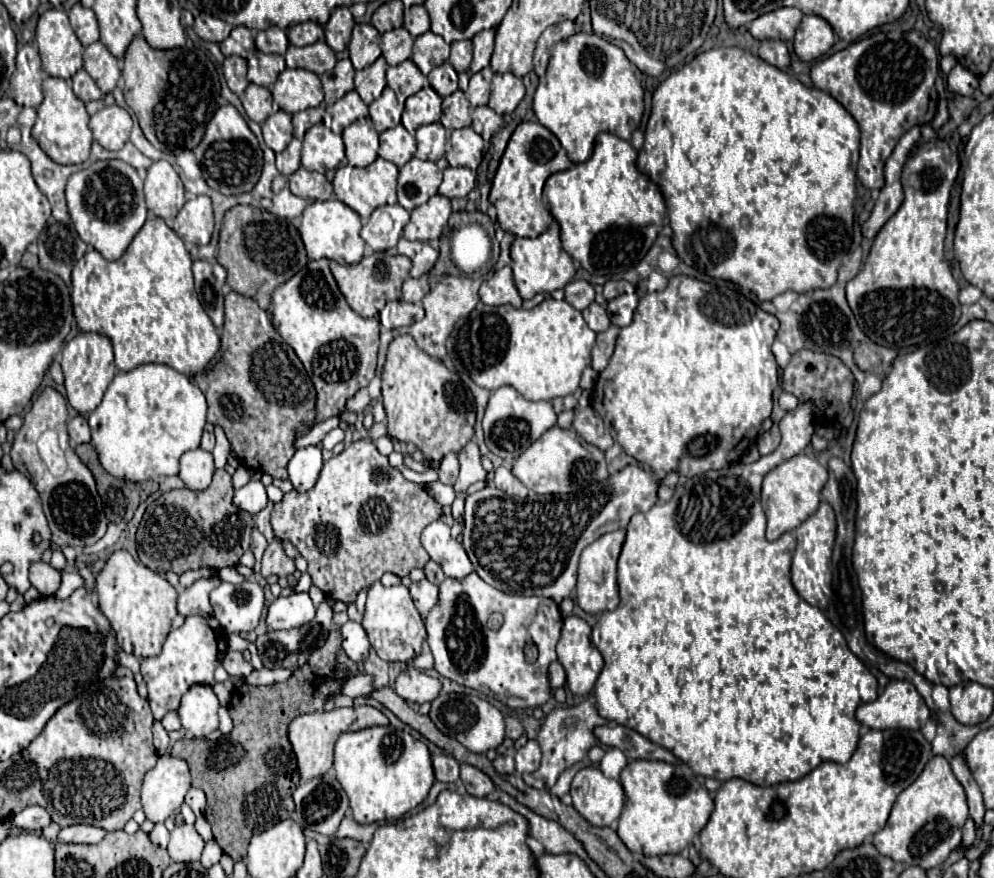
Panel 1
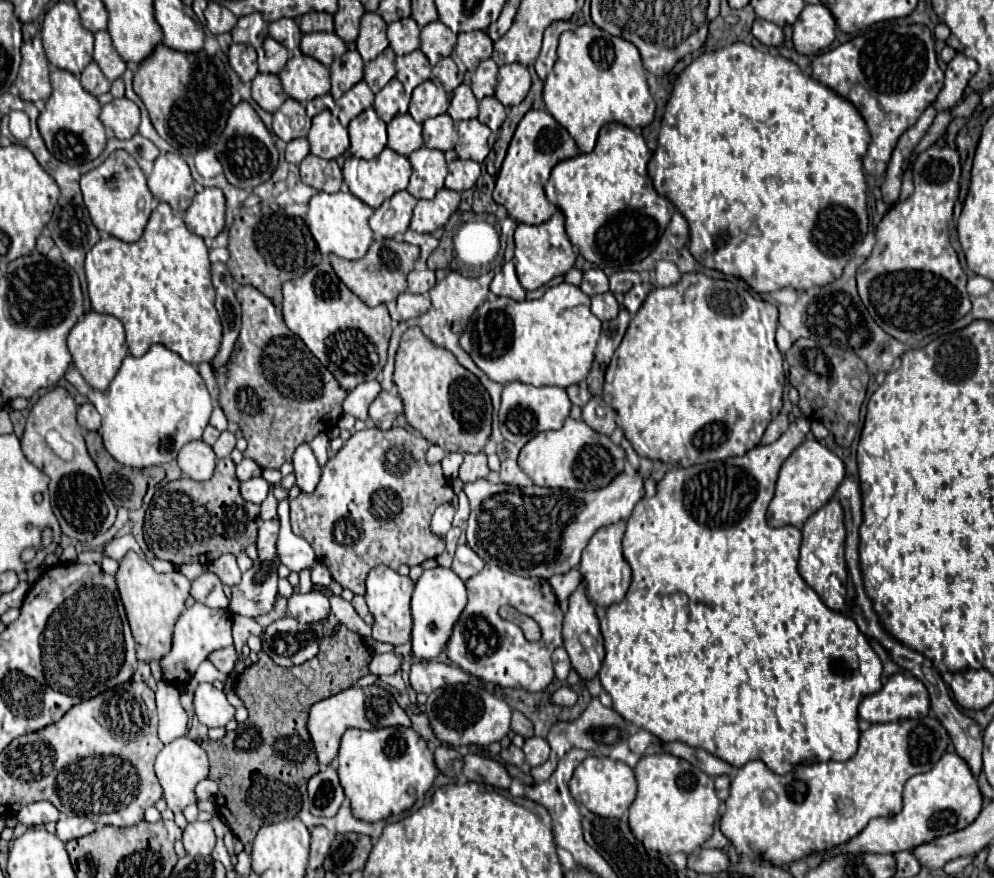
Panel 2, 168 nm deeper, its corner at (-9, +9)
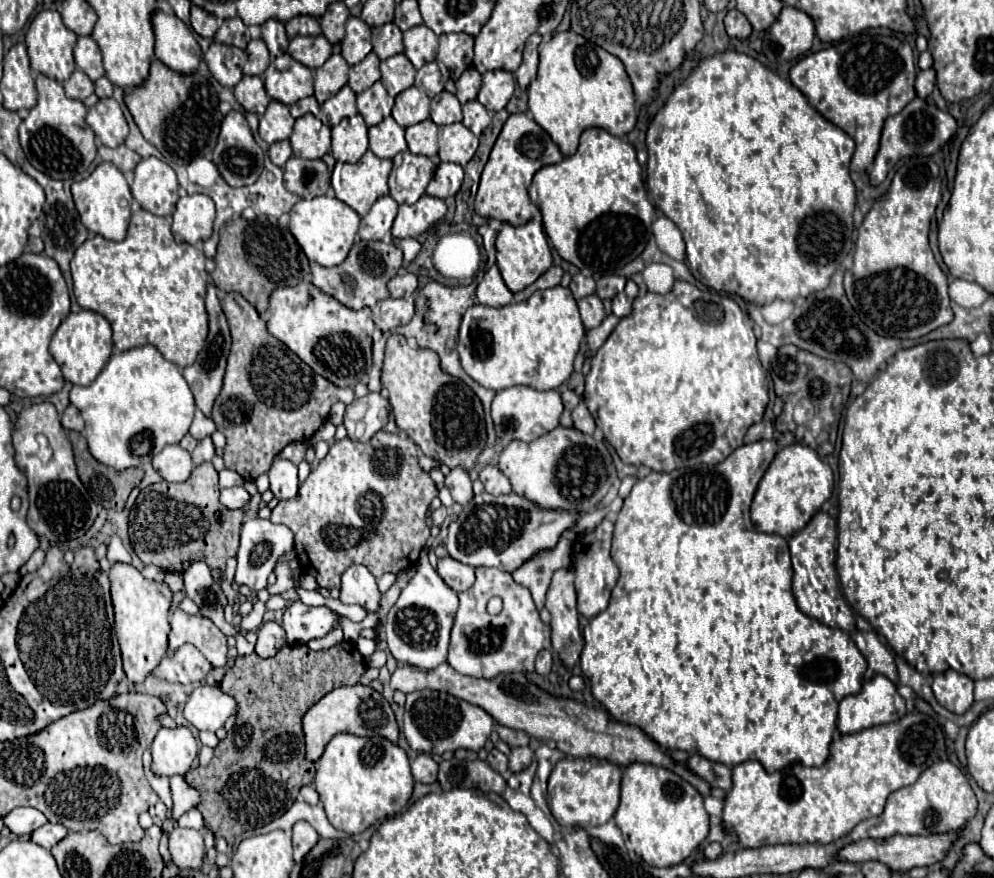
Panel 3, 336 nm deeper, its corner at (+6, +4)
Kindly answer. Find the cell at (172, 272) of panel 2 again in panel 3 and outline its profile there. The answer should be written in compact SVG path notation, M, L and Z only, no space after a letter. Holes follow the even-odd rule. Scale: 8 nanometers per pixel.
M150 211L132 213L128 235L124 241L110 241L100 235L88 237L74 253L72 259L72 279L74 295L80 307L92 309L104 315L114 331L114 347L118 351L128 351L140 345L154 345L168 361L178 367L188 367L196 361L206 335L208 335L208 315L204 309L208 271L206 255L188 243L176 243L170 231L170 219L158 217Z

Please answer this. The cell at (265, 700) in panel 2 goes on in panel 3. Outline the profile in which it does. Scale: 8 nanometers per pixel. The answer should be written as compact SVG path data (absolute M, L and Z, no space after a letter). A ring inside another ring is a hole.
M340 641L334 647L320 649L320 651L310 651L306 645L286 645L284 649L280 649L280 653L276 653L276 657L270 659L262 659L256 653L236 659L236 663L226 671L220 683L222 691L238 701L236 725L232 731L228 731L226 739L222 739L214 749L214 757L210 765L196 767L186 775L186 783L198 789L200 793L198 809L204 815L206 827L212 829L214 835L220 835L228 841L228 845L234 845L238 835L274 821L276 817L284 815L292 807L300 787L310 785L314 779L314 763L310 763L304 757L304 733L302 733L304 713L332 689L342 687L346 683L356 685L364 671L366 671L364 657L358 653L356 643L352 641ZM226 777L242 777L250 781L242 781L242 783L230 781L230 785L226 785ZM250 801L252 807L258 807L258 817L266 817L266 819L252 819Z

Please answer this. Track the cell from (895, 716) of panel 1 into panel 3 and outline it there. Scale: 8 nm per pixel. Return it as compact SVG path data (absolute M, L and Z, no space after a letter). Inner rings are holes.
M876 675L874 679L870 679L862 685L858 695L848 695L840 701L836 727L840 733L858 733L858 731L864 731L864 729L870 729L876 725L898 721L904 715L906 715L906 705L904 705L904 699L898 695L894 683L884 675Z

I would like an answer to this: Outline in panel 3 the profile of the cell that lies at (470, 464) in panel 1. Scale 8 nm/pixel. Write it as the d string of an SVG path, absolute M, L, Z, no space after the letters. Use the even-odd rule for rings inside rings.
M456 467L456 469L452 469L446 475L446 487L450 489L452 499L456 503L460 503L460 505L466 505L474 497L474 493L472 493L472 481L470 481L468 473L462 467Z

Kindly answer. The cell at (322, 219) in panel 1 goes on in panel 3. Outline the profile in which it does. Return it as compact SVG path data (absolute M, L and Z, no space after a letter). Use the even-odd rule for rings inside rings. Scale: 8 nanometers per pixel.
M314 197L314 199L300 199L292 209L290 209L290 231L296 237L298 245L306 253L310 261L316 261L318 265L324 267L334 267L340 265L356 237L360 225L360 217L354 209L350 209L346 203L342 203L336 197Z

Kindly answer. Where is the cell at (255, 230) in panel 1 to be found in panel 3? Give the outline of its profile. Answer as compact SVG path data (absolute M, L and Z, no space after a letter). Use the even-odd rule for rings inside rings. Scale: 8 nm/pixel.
M236 217L220 229L220 243L214 259L216 269L210 273L210 277L218 289L226 293L240 293L248 303L256 307L260 315L264 315L268 309L268 297L274 289L300 283L302 269L298 255L300 247L288 229L284 233L276 223L266 223L258 219L246 221L242 217Z

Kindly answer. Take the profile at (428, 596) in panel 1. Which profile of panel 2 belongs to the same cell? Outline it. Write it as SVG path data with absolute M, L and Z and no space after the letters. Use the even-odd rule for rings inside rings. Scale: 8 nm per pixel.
M437 566L433 570L423 572L423 576L415 584L415 592L411 600L411 614L413 614L411 644L413 644L413 654L417 658L431 660L445 650L445 644L451 636L451 628L457 622L459 614L463 612L465 604L467 604L465 584L453 570Z

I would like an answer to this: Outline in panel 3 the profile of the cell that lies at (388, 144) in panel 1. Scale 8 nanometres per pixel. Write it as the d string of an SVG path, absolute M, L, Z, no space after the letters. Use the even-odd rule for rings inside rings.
M386 117L382 123L370 127L368 137L370 137L370 151L376 157L392 159L396 153L408 149L404 129L392 117Z

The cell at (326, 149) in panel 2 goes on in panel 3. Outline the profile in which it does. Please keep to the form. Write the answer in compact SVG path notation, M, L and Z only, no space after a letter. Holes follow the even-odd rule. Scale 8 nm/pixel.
M306 113L296 119L290 145L300 159L320 159L330 151L330 127L322 125L312 113Z

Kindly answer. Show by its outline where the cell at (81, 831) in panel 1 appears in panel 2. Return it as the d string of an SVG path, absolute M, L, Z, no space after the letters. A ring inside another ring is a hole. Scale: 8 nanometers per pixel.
M61 816L59 822L57 822L57 836L67 842L67 840L73 840L73 838L81 838L81 836L87 836L91 832L95 832L95 822L87 820L87 818L81 818L81 816Z

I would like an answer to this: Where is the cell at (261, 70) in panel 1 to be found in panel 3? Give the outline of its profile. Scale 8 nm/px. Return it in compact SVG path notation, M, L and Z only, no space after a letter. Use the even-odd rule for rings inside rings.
M252 39L248 43L245 52L247 54L247 61L242 68L243 74L262 77L266 67L268 67L268 63L270 63L270 55L268 55L268 49L266 49L264 41L262 39Z

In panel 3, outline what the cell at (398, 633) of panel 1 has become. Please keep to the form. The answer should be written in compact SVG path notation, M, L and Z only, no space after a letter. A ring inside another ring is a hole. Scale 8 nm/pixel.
M350 565L342 573L340 601L344 605L358 603L368 611L376 611L380 605L380 591L376 587L376 577L364 565Z

